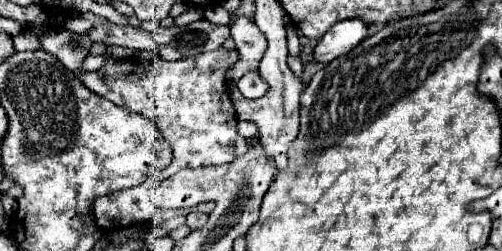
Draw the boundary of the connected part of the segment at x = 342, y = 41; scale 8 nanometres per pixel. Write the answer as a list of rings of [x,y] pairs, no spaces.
[[[345,20],[333,26],[325,38],[319,40],[319,44],[313,50],[315,62],[331,62],[343,54],[347,54],[351,48],[355,48],[363,38],[367,36],[367,26],[361,20]]]

